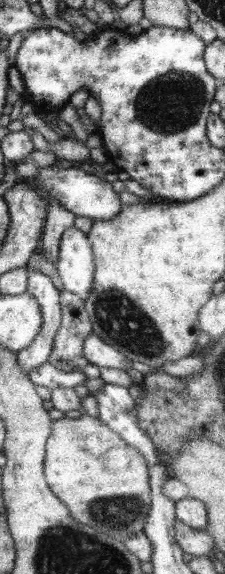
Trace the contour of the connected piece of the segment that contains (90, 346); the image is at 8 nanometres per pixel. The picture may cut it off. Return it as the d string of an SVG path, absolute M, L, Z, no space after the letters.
M94 333L88 335L83 344L83 357L87 362L97 367L111 367L111 369L130 369L131 361L119 353L111 344L105 343Z

